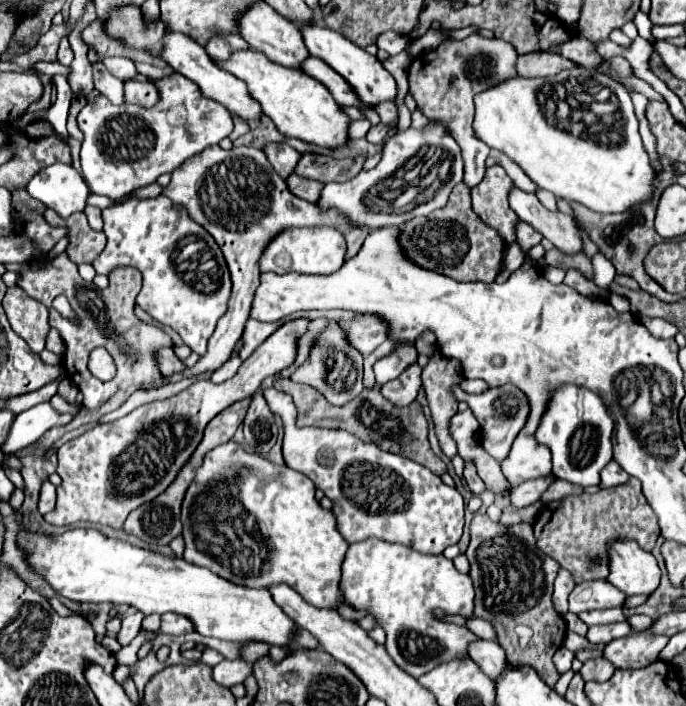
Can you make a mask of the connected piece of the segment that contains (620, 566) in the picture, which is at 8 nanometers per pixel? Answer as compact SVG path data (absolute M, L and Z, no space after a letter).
M634 541L610 545L608 581L626 595L652 595L660 585L660 567L652 553Z

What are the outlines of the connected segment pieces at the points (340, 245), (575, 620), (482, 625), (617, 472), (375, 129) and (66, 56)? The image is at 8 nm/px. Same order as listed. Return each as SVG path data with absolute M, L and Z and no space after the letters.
M316 227L316 229L288 229L282 231L278 237L272 239L272 243L264 249L264 255L260 259L262 271L274 271L274 273L306 273L306 275L330 275L336 273L346 261L346 241L344 235L338 229L330 227Z
M566 613L566 615L564 615L564 621L566 621L566 625L568 625L568 631L574 631L574 633L578 633L578 635L586 635L588 627L580 621L578 615L574 615L574 613Z
M466 617L466 627L474 633L474 635L478 635L480 639L494 639L496 635L494 635L494 629L486 623L486 621L482 621L482 619L476 619L476 617Z
M610 461L602 471L600 471L600 487L614 487L614 485L622 485L628 481L628 473L616 463Z
M380 123L380 125L372 126L372 129L370 129L368 135L366 135L366 139L368 139L370 143L374 143L374 145L382 145L388 131L390 131L390 125Z
M64 37L62 43L60 43L60 49L58 49L58 63L62 63L62 65L68 67L68 65L72 63L72 59L74 59L74 53L72 53L72 49L70 49L68 39Z

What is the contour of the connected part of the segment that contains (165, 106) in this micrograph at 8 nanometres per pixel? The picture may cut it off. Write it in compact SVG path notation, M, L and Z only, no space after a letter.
M174 73L156 81L160 103L152 109L136 105L112 105L104 95L84 107L78 125L84 131L80 163L88 187L96 195L120 199L130 191L154 183L160 175L172 173L186 159L198 155L210 145L218 145L232 133L230 113L216 101L206 99L190 79Z

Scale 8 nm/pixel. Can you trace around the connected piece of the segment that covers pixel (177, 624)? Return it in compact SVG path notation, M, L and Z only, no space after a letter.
M168 613L162 615L162 633L168 635L180 635L180 633L192 633L192 621L184 619L184 615L176 615L176 613Z

